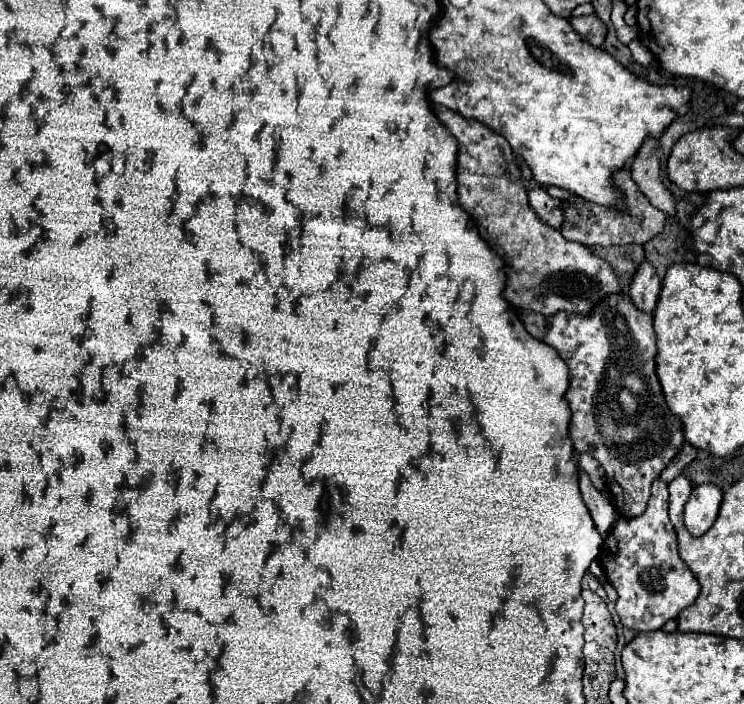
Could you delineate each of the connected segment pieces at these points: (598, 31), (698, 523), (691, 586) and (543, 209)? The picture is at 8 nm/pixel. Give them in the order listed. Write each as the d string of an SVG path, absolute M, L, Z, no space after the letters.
M590 14L590 16L580 16L580 18L570 18L570 24L584 42L588 42L590 46L602 46L606 38L606 26L600 18Z
M714 484L694 486L684 508L684 524L692 536L702 536L708 532L718 516L722 496L722 490Z
M662 480L652 482L652 496L642 516L620 516L616 520L604 540L598 560L606 580L618 592L616 612L626 628L638 632L660 630L668 620L678 618L678 614L700 594L698 580L678 556L676 532L668 518L668 486Z
M534 188L532 192L528 192L528 200L532 210L542 218L542 222L546 222L552 228L560 228L562 226L562 202L556 198L550 198L542 188Z

